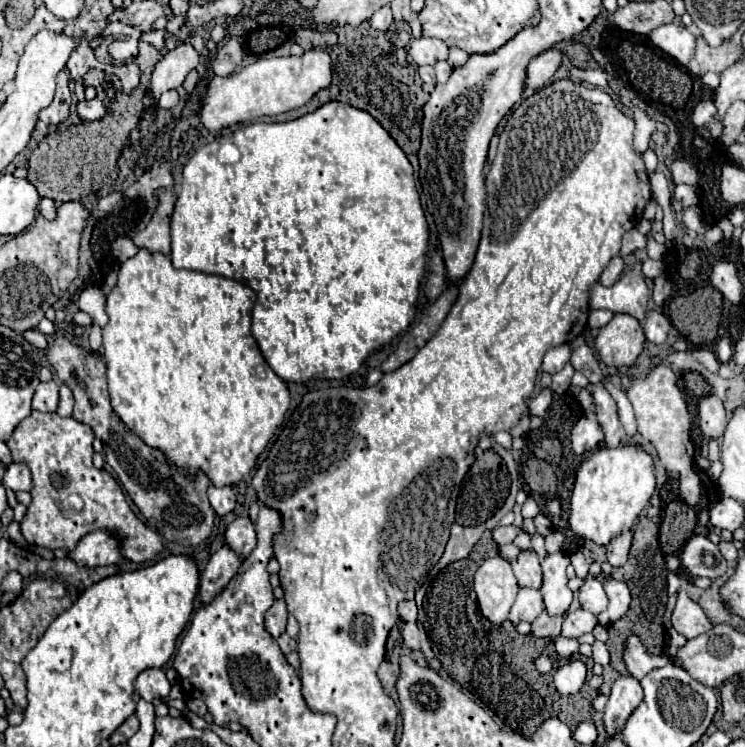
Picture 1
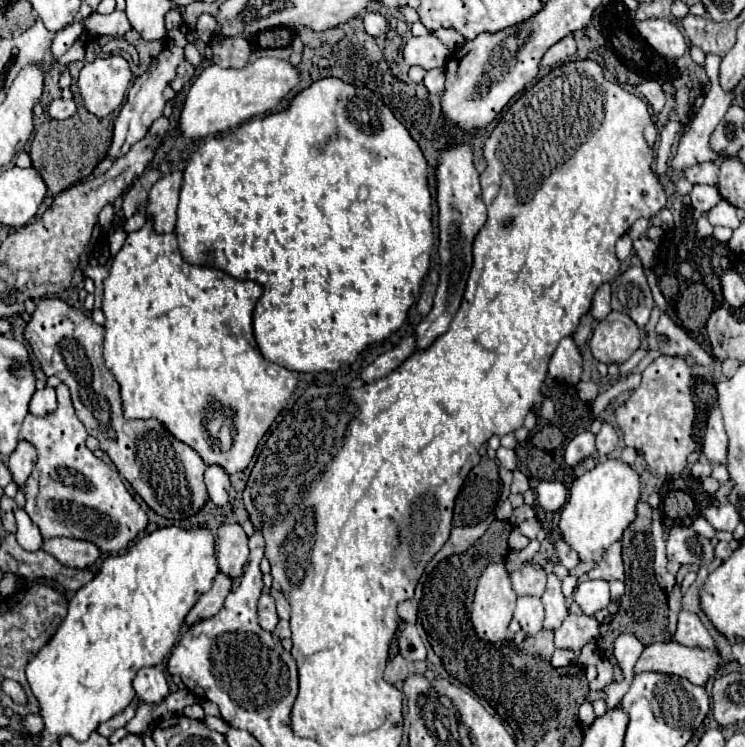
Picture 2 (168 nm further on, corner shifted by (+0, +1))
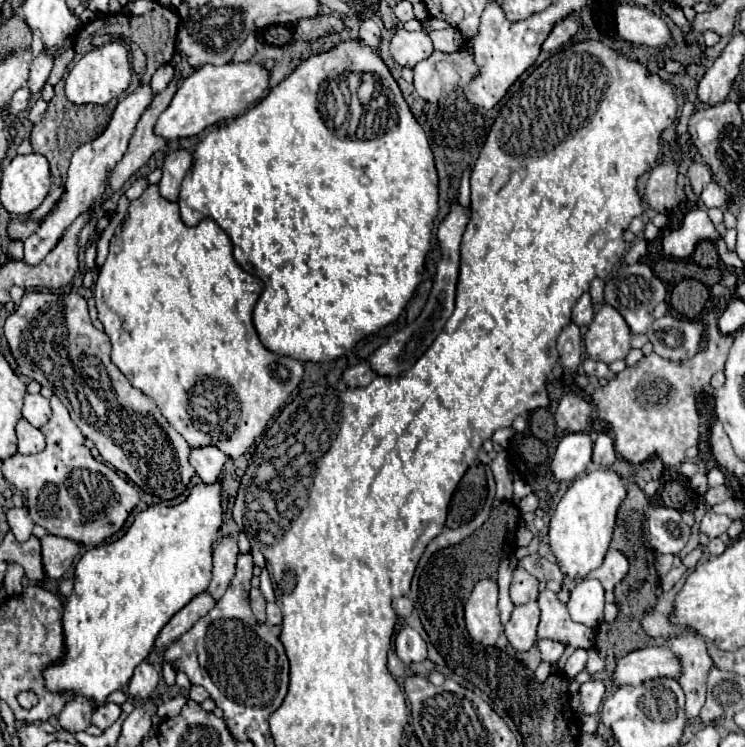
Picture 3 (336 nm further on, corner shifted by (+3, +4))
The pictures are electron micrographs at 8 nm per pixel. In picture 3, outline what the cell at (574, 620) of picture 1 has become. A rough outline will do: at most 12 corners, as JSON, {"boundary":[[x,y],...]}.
{"boundary":[[538,640],[542,662],[558,662],[564,644]]}

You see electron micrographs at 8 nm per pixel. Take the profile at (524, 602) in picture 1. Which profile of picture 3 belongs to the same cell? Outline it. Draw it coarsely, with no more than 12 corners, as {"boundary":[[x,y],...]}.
{"boundary":[[536,600],[514,608],[504,626],[512,648],[536,644],[540,608]]}

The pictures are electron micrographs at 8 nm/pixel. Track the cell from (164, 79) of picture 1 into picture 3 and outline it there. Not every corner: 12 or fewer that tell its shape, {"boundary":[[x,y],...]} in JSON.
{"boundary":[[150,86],[120,100],[96,140],[72,154],[64,194],[24,240],[36,266],[82,212],[102,200]]}

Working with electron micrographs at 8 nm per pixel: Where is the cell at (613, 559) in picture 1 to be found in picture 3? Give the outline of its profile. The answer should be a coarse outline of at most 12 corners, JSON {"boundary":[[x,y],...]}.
{"boundary":[[610,548],[604,564],[590,574],[600,580],[604,590],[626,576],[628,558]]}

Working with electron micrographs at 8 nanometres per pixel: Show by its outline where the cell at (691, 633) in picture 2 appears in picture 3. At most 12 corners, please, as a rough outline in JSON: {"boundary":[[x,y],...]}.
{"boundary":[[694,632],[672,638],[690,724],[704,706],[712,658]]}

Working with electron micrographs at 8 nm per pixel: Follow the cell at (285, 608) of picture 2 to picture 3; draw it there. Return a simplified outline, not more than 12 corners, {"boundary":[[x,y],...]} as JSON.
{"boundary":[[266,568],[260,574],[260,592],[274,602],[274,590]]}

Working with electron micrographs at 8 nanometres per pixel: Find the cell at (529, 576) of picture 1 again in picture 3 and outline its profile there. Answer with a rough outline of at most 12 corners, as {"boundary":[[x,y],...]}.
{"boundary":[[522,566],[514,570],[514,606],[538,598],[538,580]]}

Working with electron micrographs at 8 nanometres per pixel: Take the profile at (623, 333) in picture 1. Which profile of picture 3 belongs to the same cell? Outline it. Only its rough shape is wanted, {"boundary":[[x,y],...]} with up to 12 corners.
{"boundary":[[598,308],[584,334],[588,358],[612,364],[630,350],[618,310]]}

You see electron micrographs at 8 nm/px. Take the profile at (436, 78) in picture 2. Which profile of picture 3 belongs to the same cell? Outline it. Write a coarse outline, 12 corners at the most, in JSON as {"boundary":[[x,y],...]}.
{"boundary":[[466,40],[456,52],[432,52],[414,68],[426,102],[456,96],[476,74]]}

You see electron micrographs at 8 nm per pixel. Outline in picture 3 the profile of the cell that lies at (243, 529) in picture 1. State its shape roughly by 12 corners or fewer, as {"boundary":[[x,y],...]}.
{"boundary":[[222,538],[214,548],[206,592],[220,600],[236,570],[238,544]]}

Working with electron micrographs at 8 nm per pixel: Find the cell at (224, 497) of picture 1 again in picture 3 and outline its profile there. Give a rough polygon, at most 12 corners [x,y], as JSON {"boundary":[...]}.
{"boundary":[[216,446],[190,450],[190,464],[206,484],[216,482],[226,454]]}

